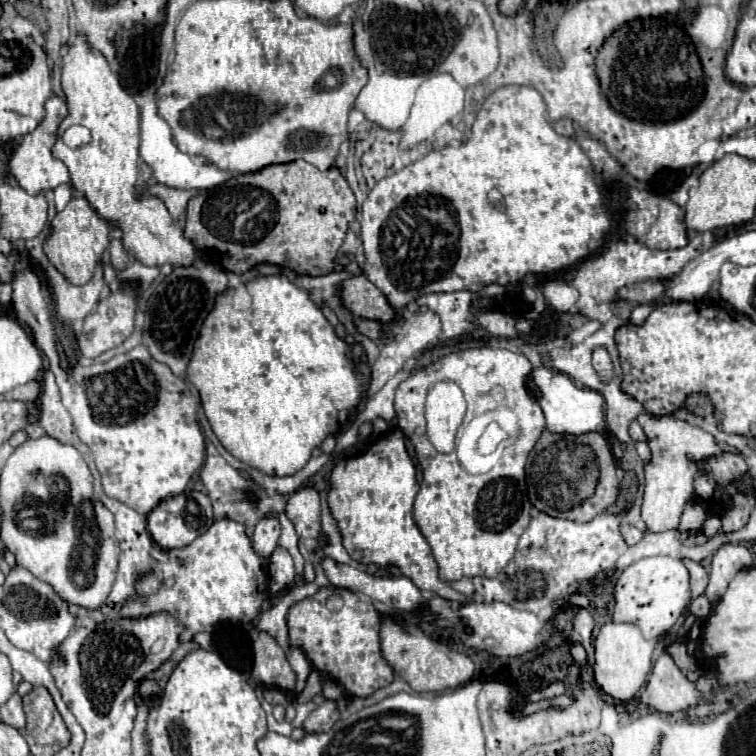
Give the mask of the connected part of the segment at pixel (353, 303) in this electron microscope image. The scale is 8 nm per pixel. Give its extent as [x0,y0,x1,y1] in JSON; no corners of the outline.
[342,274,396,324]

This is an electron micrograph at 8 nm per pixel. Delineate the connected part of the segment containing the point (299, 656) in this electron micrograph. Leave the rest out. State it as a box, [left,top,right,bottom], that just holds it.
[288,648,310,692]

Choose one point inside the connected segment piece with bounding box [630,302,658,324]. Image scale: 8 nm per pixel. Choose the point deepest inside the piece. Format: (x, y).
(641, 311)

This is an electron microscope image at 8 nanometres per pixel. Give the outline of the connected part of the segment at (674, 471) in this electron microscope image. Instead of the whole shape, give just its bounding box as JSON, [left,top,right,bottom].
[638,414,736,532]

